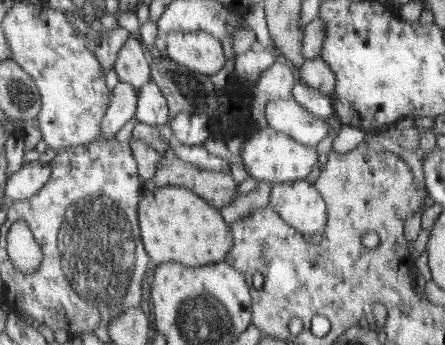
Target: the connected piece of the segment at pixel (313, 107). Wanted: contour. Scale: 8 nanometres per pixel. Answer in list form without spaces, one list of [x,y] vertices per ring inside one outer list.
[[[291,60],[286,61],[286,65],[289,65],[293,70],[295,81],[295,88],[293,89],[294,98],[301,107],[304,107],[307,112],[317,116],[321,120],[327,120],[332,116],[336,116],[334,108],[334,99],[331,95],[325,95],[319,90],[307,86],[303,80],[301,80],[301,68],[293,66]]]

